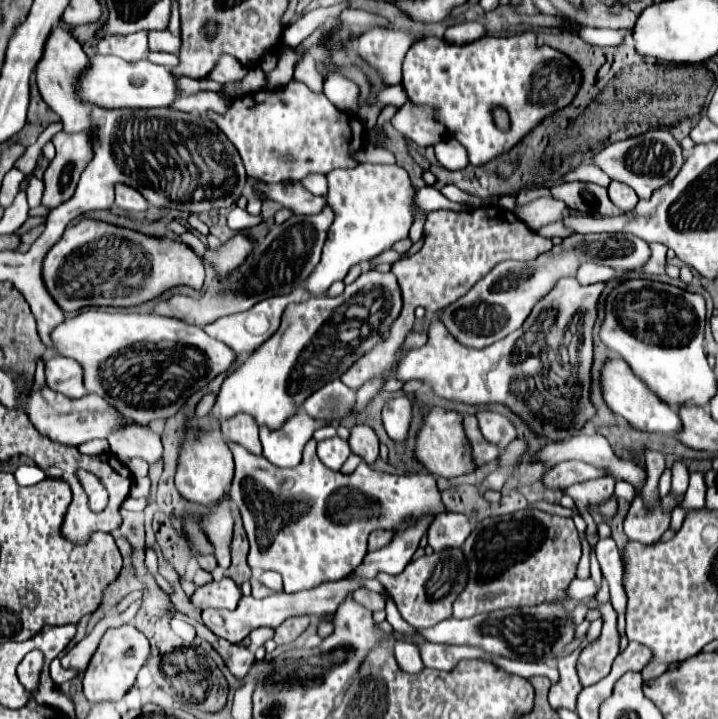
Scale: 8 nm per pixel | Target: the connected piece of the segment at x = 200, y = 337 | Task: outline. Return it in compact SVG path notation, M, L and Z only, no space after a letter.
M83 310L77 316L65 318L59 328L51 332L53 350L61 356L77 360L83 368L83 384L87 392L101 396L111 406L119 410L125 418L133 418L139 424L149 424L155 418L173 416L183 408L185 400L207 388L207 384L221 372L229 368L235 360L235 352L207 336L201 326L183 324L181 320L157 316L157 314L135 314L135 312L101 312L101 310Z

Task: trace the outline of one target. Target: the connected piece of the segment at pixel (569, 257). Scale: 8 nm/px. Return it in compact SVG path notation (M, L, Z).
M571 234L563 238L561 244L555 244L551 252L543 252L543 256L537 256L535 260L507 260L497 264L465 296L443 308L441 320L461 344L471 348L485 348L517 330L525 322L533 306L547 292L551 292L551 286L555 286L561 278L575 276L577 268L583 262L595 262L625 272L643 268L649 258L649 244L631 234Z

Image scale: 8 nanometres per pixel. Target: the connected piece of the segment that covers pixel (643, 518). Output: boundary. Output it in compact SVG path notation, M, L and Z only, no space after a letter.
M641 496L635 498L623 522L623 530L627 538L641 544L653 544L655 540L661 538L661 534L667 528L669 528L669 518L661 514L661 508L655 508L653 514L647 514Z

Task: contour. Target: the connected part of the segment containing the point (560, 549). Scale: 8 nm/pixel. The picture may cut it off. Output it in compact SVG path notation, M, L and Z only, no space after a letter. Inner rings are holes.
M519 510L479 522L463 544L463 552L469 566L469 582L453 606L455 618L563 598L565 588L575 578L581 538L571 518Z

